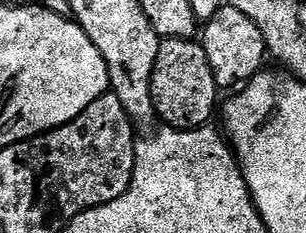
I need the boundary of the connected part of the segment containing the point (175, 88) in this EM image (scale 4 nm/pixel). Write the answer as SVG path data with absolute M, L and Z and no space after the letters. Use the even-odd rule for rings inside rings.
M194 38L161 39L156 64L152 68L150 91L155 115L163 118L161 121L165 125L178 130L195 130L198 126L207 125L213 119L210 118L213 114L215 117L220 91L216 76L212 76L212 64L208 64L208 56L204 56L201 41Z

